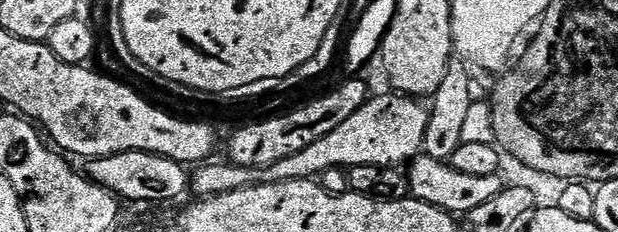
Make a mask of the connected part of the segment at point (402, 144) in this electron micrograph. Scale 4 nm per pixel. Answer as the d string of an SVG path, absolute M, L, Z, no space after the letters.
M388 92L370 97L369 101L351 116L351 120L343 120L335 132L327 132L315 142L303 148L303 152L297 152L279 160L279 164L271 164L262 169L251 171L242 166L224 164L225 166L213 166L214 164L205 164L200 167L198 174L194 173L191 178L191 190L198 199L214 198L220 194L235 192L244 186L252 186L254 183L262 184L265 182L290 182L291 180L313 180L318 176L326 174L328 170L340 170L351 166L380 166L382 168L401 168L413 161L424 151L425 133L429 128L429 117L431 110L424 101L408 97L396 92Z

